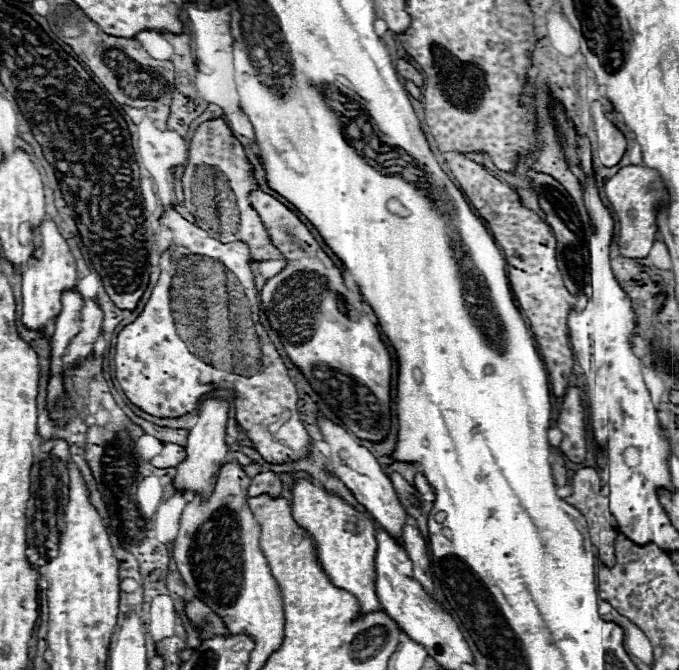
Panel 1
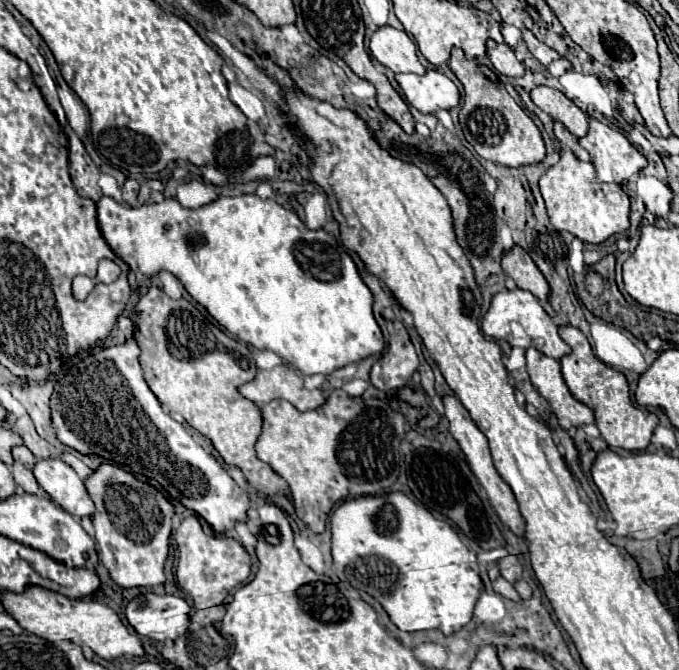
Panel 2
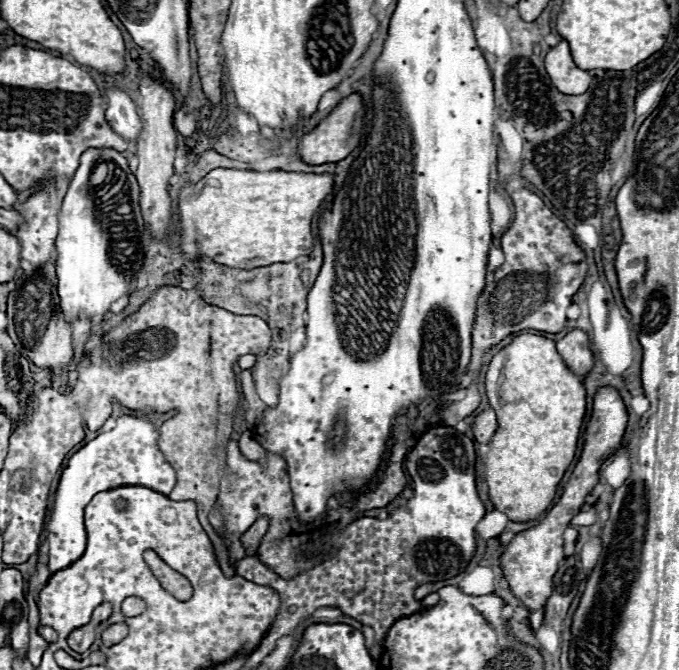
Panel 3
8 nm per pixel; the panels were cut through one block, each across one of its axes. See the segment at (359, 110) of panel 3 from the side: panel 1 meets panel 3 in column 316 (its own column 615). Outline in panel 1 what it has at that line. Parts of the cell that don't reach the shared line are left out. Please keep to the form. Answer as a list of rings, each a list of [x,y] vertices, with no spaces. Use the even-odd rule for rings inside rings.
[[[594,102],[590,106],[594,128],[596,128],[596,140],[598,140],[598,158],[604,166],[616,166],[624,152],[626,152],[626,138],[624,134],[606,118],[602,104]]]

